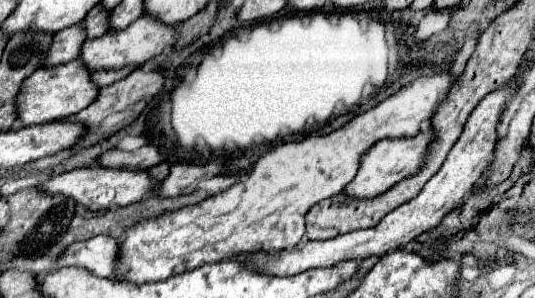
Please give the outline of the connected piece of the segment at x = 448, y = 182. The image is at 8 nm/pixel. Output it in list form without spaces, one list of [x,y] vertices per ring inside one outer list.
[[[506,84],[480,100],[480,104],[470,114],[458,142],[448,152],[448,158],[442,164],[442,168],[424,184],[424,188],[416,198],[388,212],[374,228],[354,230],[330,240],[302,240],[294,250],[282,250],[282,252],[258,250],[250,256],[244,256],[242,260],[248,264],[248,268],[270,276],[294,276],[312,268],[330,268],[344,260],[364,260],[372,256],[384,256],[390,250],[398,250],[406,246],[422,232],[436,228],[442,222],[442,218],[452,208],[456,208],[466,194],[472,192],[474,184],[484,174],[488,160],[492,160],[492,148],[496,148],[496,120],[500,120],[500,108],[504,108],[504,100],[508,100],[508,92],[512,92],[512,88],[508,88]]]

